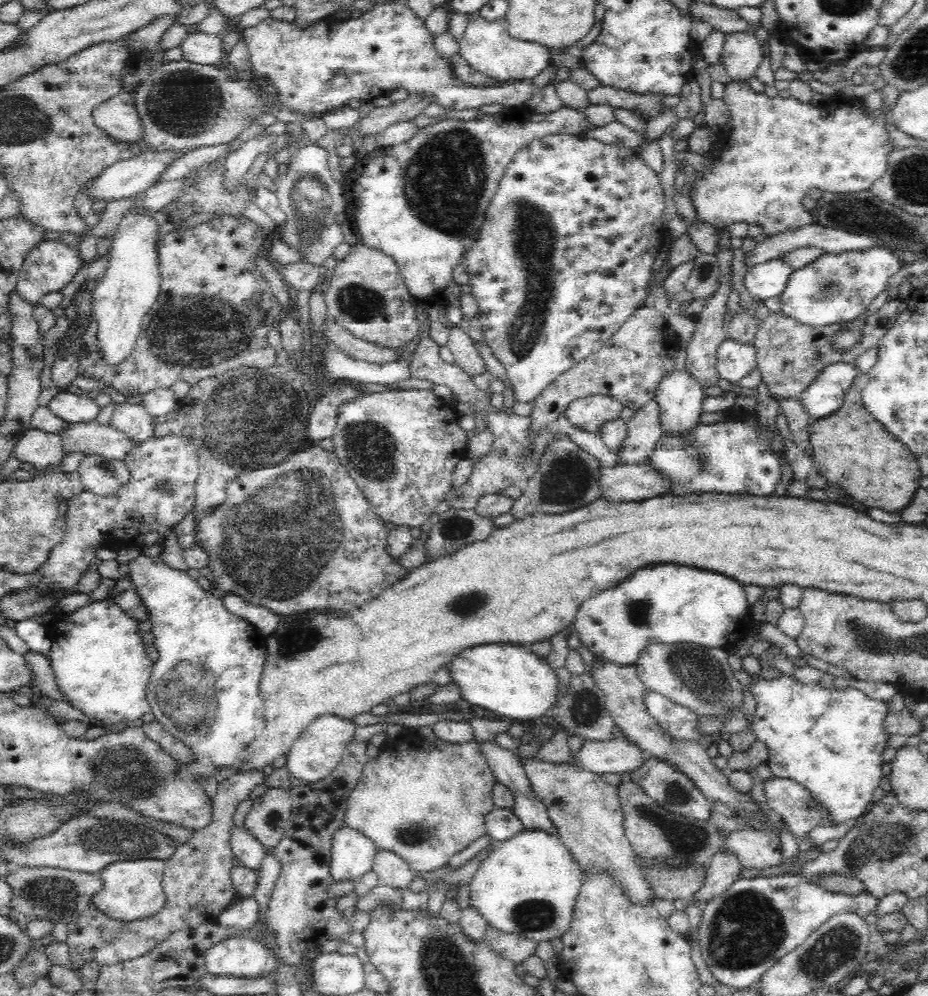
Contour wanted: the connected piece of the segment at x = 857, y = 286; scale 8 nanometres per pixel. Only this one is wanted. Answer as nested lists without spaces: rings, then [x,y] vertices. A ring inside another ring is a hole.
[[[881,246],[840,253],[824,251],[814,262],[792,272],[780,296],[781,312],[815,328],[853,321],[866,313],[880,292],[888,290],[888,278],[894,276],[902,265],[894,254]]]

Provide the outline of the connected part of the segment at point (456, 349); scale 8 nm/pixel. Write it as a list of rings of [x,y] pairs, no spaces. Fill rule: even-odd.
[[[458,324],[452,326],[447,346],[454,355],[455,365],[466,375],[470,377],[487,375],[486,364],[477,350],[474,340],[471,340]]]

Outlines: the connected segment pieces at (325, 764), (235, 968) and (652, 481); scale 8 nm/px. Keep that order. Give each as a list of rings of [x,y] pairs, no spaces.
[[[334,715],[316,717],[294,740],[287,752],[286,769],[293,778],[306,781],[308,785],[326,779],[342,760],[344,749],[353,740],[353,734],[354,727],[349,720]]]
[[[250,935],[222,940],[205,954],[208,973],[221,977],[253,979],[266,968],[269,951]]]
[[[653,464],[600,468],[600,497],[609,501],[641,501],[670,492],[670,479]]]

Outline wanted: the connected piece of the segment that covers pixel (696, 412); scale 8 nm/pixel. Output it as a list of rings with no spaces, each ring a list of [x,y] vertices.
[[[675,370],[662,380],[654,394],[663,435],[682,435],[698,425],[704,390],[688,371]]]

